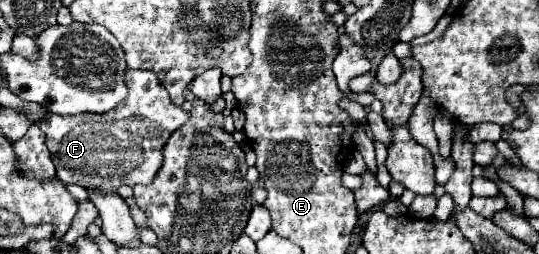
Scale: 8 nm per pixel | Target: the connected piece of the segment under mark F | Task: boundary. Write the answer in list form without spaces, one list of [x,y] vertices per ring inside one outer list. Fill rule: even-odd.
[[[128,69],[126,87],[130,89],[128,99],[124,99],[114,111],[108,111],[106,115],[86,113],[86,115],[64,117],[64,115],[48,113],[40,121],[40,129],[46,135],[46,145],[56,165],[58,179],[62,183],[76,183],[86,189],[98,187],[98,191],[114,191],[114,193],[118,191],[120,185],[134,187],[136,183],[142,183],[142,185],[152,183],[156,171],[162,167],[162,159],[164,159],[162,147],[166,145],[168,137],[190,119],[190,113],[170,101],[170,97],[166,95],[166,89],[158,83],[152,71],[130,71]]]

